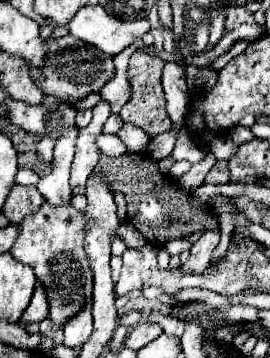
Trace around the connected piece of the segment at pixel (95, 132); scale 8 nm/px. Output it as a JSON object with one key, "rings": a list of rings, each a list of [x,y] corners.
{"rings":[[[102,100],[94,110],[94,118],[86,128],[78,128],[78,138],[76,138],[76,154],[72,162],[72,174],[70,174],[70,186],[84,186],[88,176],[92,174],[98,158],[100,158],[100,148],[96,146],[96,138],[102,134],[104,122],[110,116],[110,106]]]}

